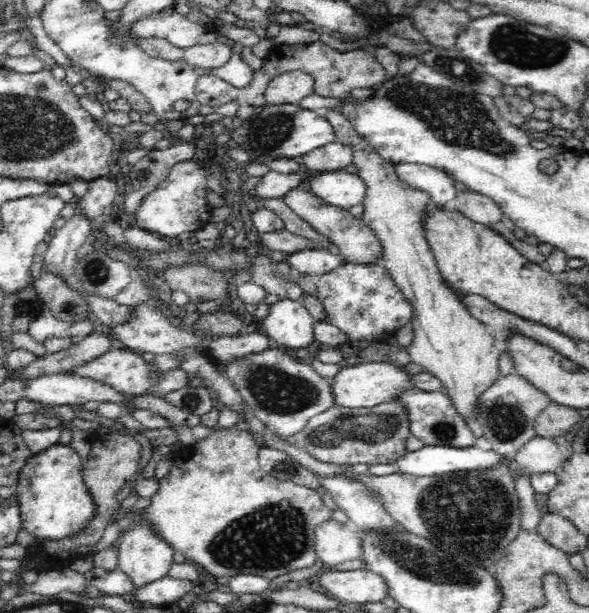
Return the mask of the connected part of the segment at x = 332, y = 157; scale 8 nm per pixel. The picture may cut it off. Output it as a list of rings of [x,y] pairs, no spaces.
[[[336,141],[325,144],[302,156],[303,168],[310,173],[332,172],[352,164],[352,148]]]

